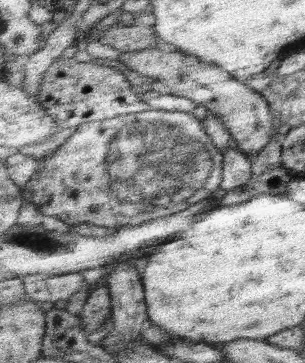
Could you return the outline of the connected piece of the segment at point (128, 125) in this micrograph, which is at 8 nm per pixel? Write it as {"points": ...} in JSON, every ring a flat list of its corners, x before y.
{"points":[[153,110,79,126,64,145,46,156,41,172,23,190,34,190,33,204,43,215,57,217,67,225,89,223,121,229,165,215,181,214,215,196,224,182,224,165,224,153,207,134,203,120,191,112]]}

